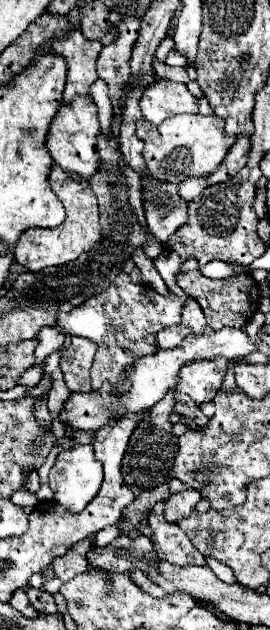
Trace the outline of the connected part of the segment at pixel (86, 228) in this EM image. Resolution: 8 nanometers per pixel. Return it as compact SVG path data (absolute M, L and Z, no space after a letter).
M52 166L50 172L50 188L62 200L66 208L66 220L58 228L30 228L26 230L16 244L16 260L28 270L42 270L48 266L60 266L76 260L82 252L88 252L100 238L98 224L98 202L84 178L68 176L60 166Z

